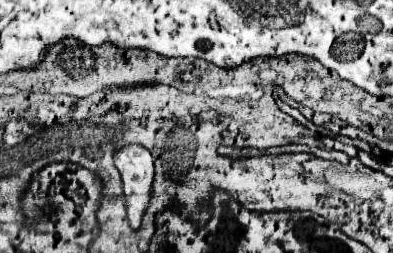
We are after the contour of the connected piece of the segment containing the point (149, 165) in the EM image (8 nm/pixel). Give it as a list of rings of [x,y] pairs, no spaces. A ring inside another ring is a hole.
[[[128,144],[114,154],[114,164],[122,174],[128,222],[132,228],[140,228],[142,214],[150,202],[150,190],[154,180],[152,154],[140,144]]]

